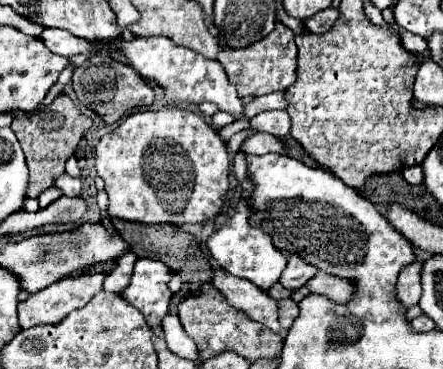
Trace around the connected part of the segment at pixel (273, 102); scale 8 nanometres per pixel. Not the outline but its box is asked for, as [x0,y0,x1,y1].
[245,93,287,117]

